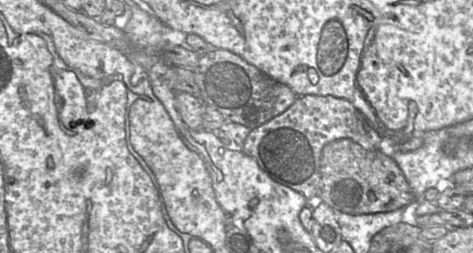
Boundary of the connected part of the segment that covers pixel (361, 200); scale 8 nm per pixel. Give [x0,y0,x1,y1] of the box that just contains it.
[319,139,416,213]

